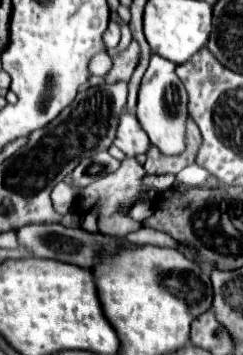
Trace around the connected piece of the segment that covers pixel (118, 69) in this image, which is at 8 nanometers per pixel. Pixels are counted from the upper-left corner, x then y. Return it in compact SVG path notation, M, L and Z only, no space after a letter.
M132 40L130 46L128 46L128 50L114 58L114 66L112 66L112 70L108 72L106 82L108 82L108 84L128 82L128 78L130 78L132 72L134 72L134 68L138 66L138 60L140 60L140 46L138 46L136 40Z

